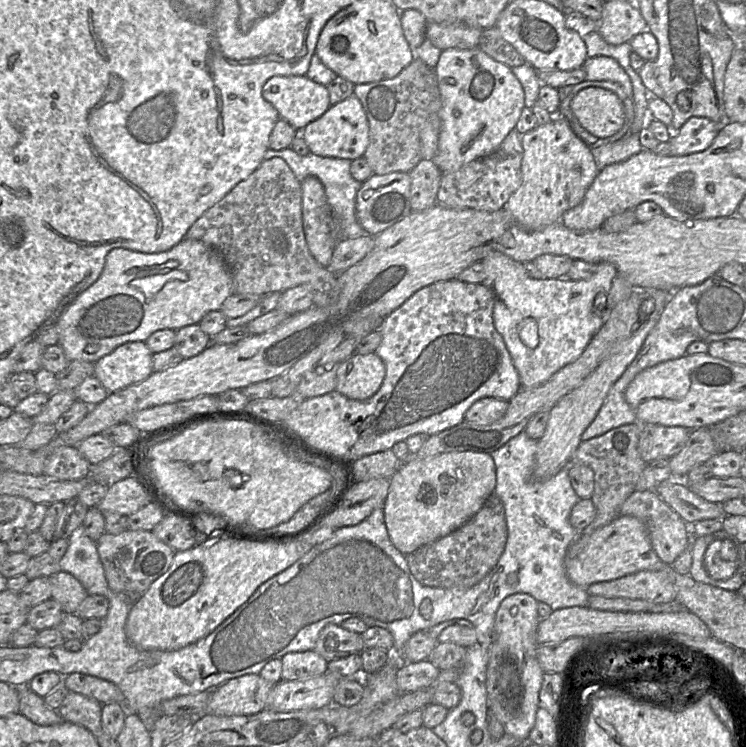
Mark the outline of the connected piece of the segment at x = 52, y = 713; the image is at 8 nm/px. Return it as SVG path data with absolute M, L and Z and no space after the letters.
M15 686L19 696L19 711L35 724L41 726L55 725L65 721L57 710L48 708L41 696L27 686Z

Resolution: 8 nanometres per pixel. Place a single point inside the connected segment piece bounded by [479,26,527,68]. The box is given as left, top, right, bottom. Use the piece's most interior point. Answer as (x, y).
(491, 42)

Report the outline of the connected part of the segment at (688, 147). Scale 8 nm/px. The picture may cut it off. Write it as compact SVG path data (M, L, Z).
M691 117L670 138L671 155L684 156L709 148L721 125L705 117Z

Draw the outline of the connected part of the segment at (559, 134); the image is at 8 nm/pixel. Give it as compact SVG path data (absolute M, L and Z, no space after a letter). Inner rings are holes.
M555 116L544 125L537 125L522 136L524 156L522 160L522 183L505 204L516 222L525 230L535 231L562 221L564 213L579 205L599 170L592 149L572 129L566 119Z

